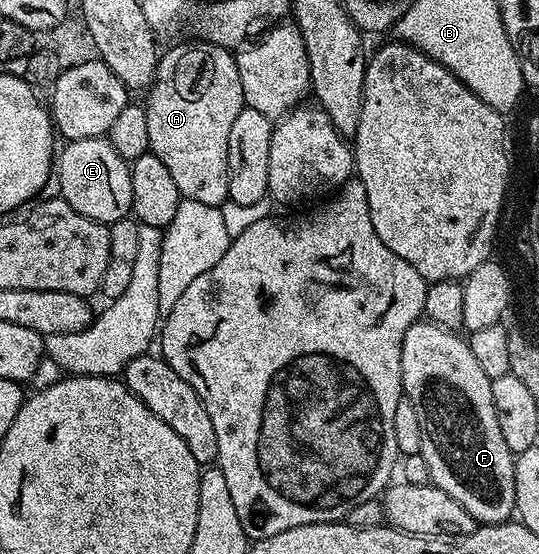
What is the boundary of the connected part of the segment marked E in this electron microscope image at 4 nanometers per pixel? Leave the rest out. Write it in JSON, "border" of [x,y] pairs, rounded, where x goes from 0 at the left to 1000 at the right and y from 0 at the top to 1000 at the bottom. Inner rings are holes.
{"border":[[[176,245],[158,253],[128,253],[121,267],[108,274],[100,310],[113,325],[111,354],[145,386],[195,408],[224,397],[245,379],[245,345],[241,343],[239,291],[223,283],[219,271],[204,264],[199,249]]]}

